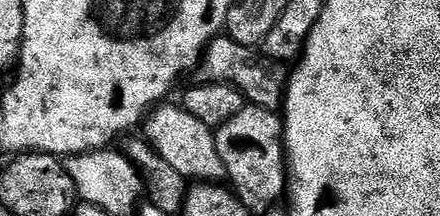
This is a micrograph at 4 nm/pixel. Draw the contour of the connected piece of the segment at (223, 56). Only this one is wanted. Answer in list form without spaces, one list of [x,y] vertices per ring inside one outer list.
[[[223,33],[206,46],[198,66],[192,72],[192,79],[195,84],[230,85],[246,98],[247,104],[277,112],[286,98],[286,85],[291,74],[291,68],[287,64],[269,63],[255,48],[240,45],[231,35]]]

